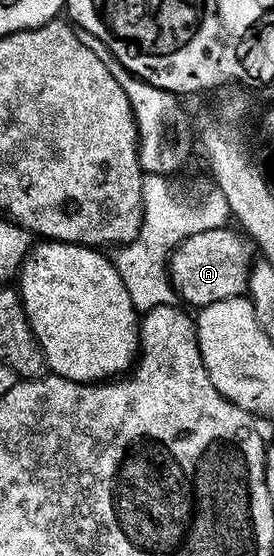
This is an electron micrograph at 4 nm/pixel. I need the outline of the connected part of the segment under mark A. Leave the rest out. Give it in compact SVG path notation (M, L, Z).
M224 226L201 230L178 244L169 257L169 275L176 297L184 305L192 304L195 310L221 302L225 298L242 296L247 292L247 279L251 277L257 249L251 237L234 227Z

